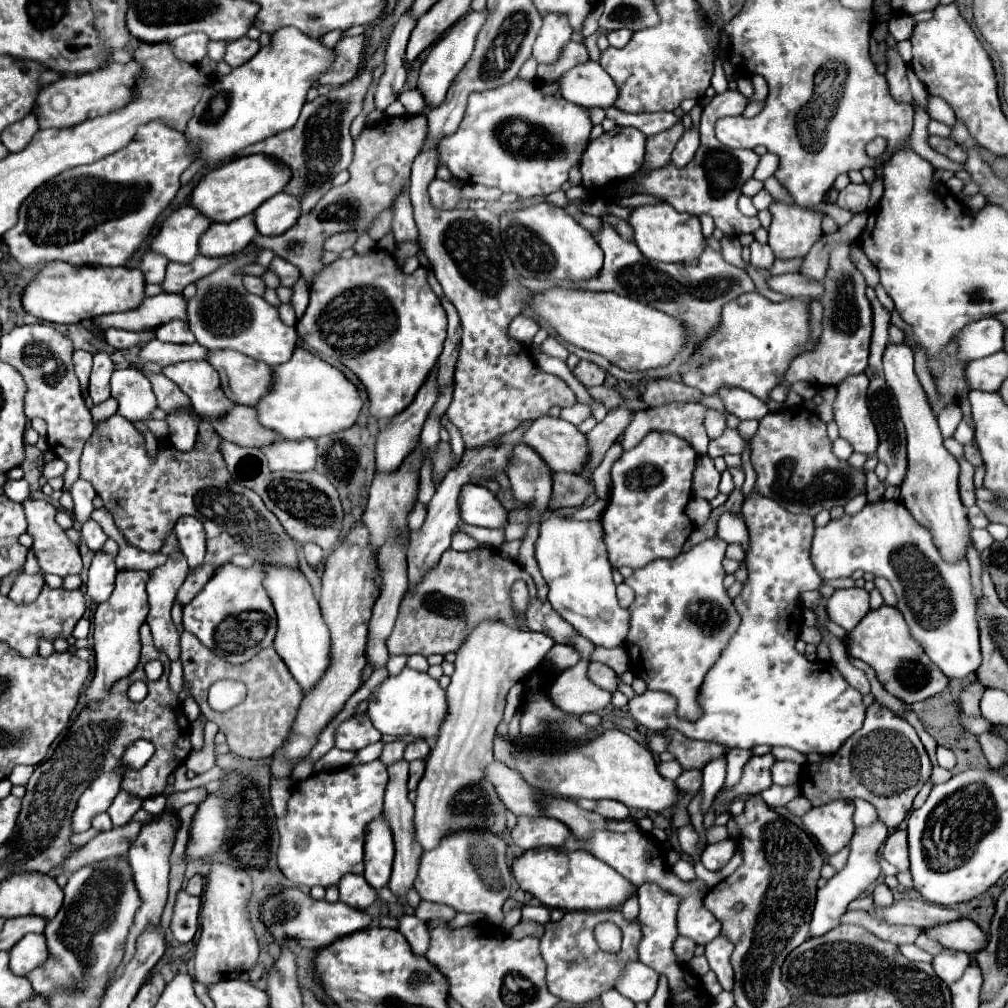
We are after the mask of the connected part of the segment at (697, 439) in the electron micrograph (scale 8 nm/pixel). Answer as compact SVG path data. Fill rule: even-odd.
M666 404L660 408L648 408L636 412L634 420L628 426L628 432L624 434L624 450L634 448L648 432L672 432L684 440L690 442L690 446L698 454L706 454L706 428L704 428L704 416L706 416L704 404Z

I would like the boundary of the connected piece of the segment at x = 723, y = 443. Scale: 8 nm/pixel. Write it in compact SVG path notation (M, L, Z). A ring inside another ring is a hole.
M726 428L718 440L710 440L708 456L716 458L716 456L726 456L726 454L740 454L742 448L744 448L744 440L738 434L738 430Z

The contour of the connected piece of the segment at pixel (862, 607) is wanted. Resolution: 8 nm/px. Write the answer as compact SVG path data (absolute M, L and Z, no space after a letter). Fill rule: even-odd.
M864 588L836 590L826 600L828 618L834 620L838 626L842 626L846 632L850 632L862 620L862 616L868 610L870 610L870 606L868 606L868 592Z

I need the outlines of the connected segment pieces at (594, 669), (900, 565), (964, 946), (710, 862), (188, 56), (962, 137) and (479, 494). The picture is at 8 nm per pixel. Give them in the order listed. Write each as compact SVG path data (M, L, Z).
M590 662L590 666L588 666L588 678L594 684L598 684L598 686L618 686L616 672L610 666L602 664L602 662Z
M882 498L876 502L868 502L858 514L852 516L844 514L840 518L832 518L826 526L816 528L810 558L824 580L846 578L854 570L864 570L874 576L886 578L898 596L896 608L902 612L906 624L910 626L910 634L916 636L926 656L944 672L944 676L966 678L968 674L978 670L982 658L976 624L976 602L972 596L968 562L966 560L956 564L942 562L936 546L932 544L932 536L910 516L908 508L902 502Z
M954 920L950 924L938 924L924 928L930 940L942 944L950 950L962 950L966 954L976 954L986 948L986 934L972 920Z
M724 840L718 844L708 844L702 852L702 864L710 870L722 870L736 850L734 840Z
M186 34L186 36L180 36L178 40L174 40L172 46L174 46L174 54L180 60L198 64L200 60L206 58L208 42L210 42L210 38L206 34Z
M957 119L951 131L952 139L960 145L963 145L970 138L967 128L959 119Z
M466 484L458 498L458 508L464 524L486 526L486 528L502 528L508 520L508 510L496 500L496 496L478 484Z

